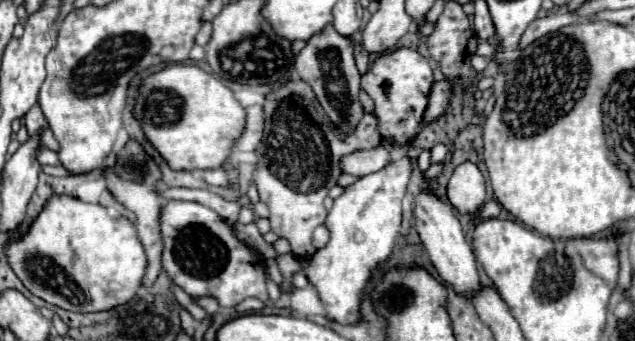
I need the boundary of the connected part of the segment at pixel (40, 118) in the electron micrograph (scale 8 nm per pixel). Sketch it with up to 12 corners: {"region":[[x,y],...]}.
{"region":[[38,105],[24,117],[30,137],[34,137],[44,123]]}

